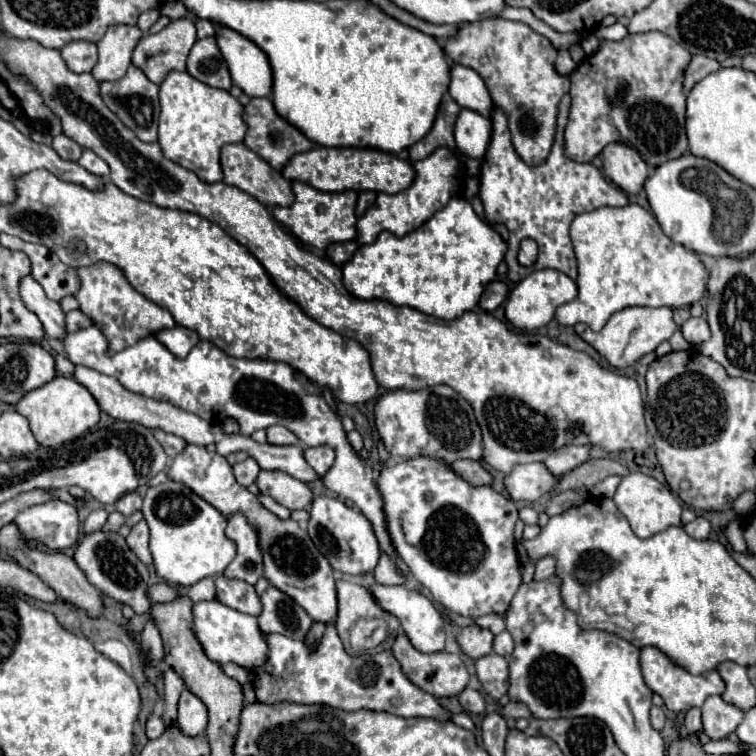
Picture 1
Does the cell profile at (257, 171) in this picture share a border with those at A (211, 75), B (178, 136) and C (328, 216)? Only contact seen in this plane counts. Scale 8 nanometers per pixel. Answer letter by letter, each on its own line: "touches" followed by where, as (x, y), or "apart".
A: apart
B: touches (219, 156)
C: touches (292, 201)

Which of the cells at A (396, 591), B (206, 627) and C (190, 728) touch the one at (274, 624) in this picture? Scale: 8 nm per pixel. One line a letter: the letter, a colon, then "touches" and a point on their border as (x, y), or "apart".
A: apart
B: touches (258, 624)
C: apart

